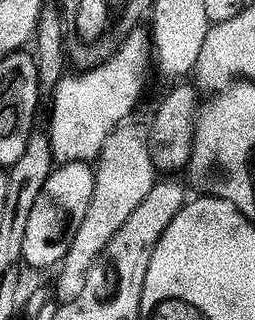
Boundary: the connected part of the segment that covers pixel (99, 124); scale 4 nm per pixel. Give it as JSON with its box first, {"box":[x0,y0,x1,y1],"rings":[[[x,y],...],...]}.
{"box":[48,29,152,162],"rings":[[[138,29],[119,47],[115,61],[83,77],[66,75],[52,93],[54,114],[50,117],[48,132],[55,162],[97,162],[104,143],[114,134],[114,130],[133,118],[130,116],[142,101],[142,92],[146,89],[146,72],[149,69],[152,69],[152,37],[147,30],[145,33]]]}

